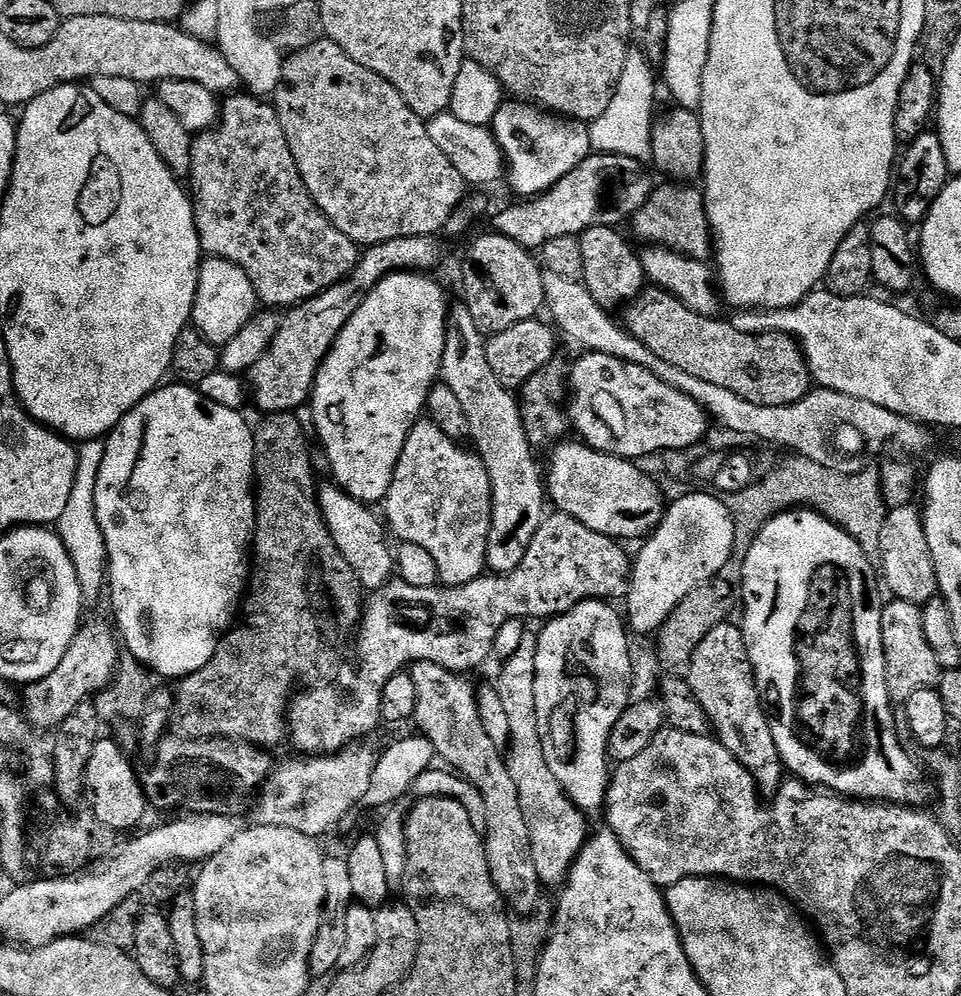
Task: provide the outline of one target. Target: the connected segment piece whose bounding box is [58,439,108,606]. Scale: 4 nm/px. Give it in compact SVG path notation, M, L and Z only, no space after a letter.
M86 440L79 445L78 448L78 470L74 474L74 490L70 490L70 498L66 501L66 510L62 510L62 518L58 521L58 535L62 546L66 546L66 554L70 554L70 562L74 562L74 574L78 574L78 586L82 590L82 598L85 605L92 606L100 600L100 595L105 595L106 581L108 578L108 551L106 550L106 538L102 534L102 526L98 526L98 514L94 510L94 486L98 486L98 470L102 470L102 458L104 457L104 440Z

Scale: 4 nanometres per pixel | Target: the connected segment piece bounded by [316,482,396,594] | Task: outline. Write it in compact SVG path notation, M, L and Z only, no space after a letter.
M335 482L321 483L316 489L318 506L322 510L322 518L330 530L330 538L334 538L334 546L346 558L350 570L358 574L358 582L365 590L371 594L380 588L388 585L388 581L393 579L396 572L396 562L393 549L388 549L389 533L382 523L381 517L376 516L371 507L355 500L345 488L340 487Z

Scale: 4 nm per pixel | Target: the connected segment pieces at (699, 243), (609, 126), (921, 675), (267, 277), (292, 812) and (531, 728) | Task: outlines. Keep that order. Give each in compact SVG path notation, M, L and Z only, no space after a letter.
M664 182L666 184L653 187L650 198L632 215L630 227L632 232L648 246L669 248L678 254L690 257L691 260L711 261L714 256L714 237L708 221L708 211L704 205L704 194L699 187L688 182Z
M638 48L629 49L625 69L622 70L622 77L615 88L614 98L607 106L606 113L589 125L593 153L630 157L645 164L651 161L651 125L644 124L644 113L652 108L651 82L653 78L654 70L641 50Z
M898 599L885 603L882 614L882 646L893 705L902 706L910 698L910 694L939 685L942 669L934 650L930 650L930 642L926 642L926 630L922 630L921 605Z
M251 94L240 95L229 95L225 99L228 101L220 104L220 119L192 141L190 192L194 197L200 250L205 257L217 256L246 270L261 305L287 310L345 280L355 270L362 252L310 198L298 174L294 154L286 146L286 134L282 134L275 107Z
M368 742L349 744L340 752L334 752L331 756L308 756L296 758L300 760L288 760L284 765L277 767L268 777L264 787L258 793L258 799L254 804L254 823L258 826L282 826L290 830L298 830L298 834L324 838L331 828L335 829L347 812L353 811L359 805L360 800L370 790L370 774L374 774L377 749L372 749Z
M525 631L518 650L499 665L500 677L494 680L502 698L506 719L510 721L510 747L506 752L510 778L518 786L518 798L522 798L522 814L526 814L526 826L530 826L530 846L534 854L534 866L538 870L541 885L563 885L568 879L577 854L584 848L590 835L589 817L564 792L564 787L550 774L546 766L546 754L538 734L538 705L534 702L534 658L538 654L537 633Z

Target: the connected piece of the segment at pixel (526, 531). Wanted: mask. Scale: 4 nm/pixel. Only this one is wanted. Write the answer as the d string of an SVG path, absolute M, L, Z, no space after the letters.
M467 303L451 305L439 379L442 384L444 380L443 387L452 392L463 407L470 422L471 447L486 466L486 474L490 474L492 521L484 559L487 571L499 574L518 570L546 515L546 476L541 461L540 464L536 461L532 443L526 438L519 399L494 378L490 358L486 358L485 333L478 330Z

